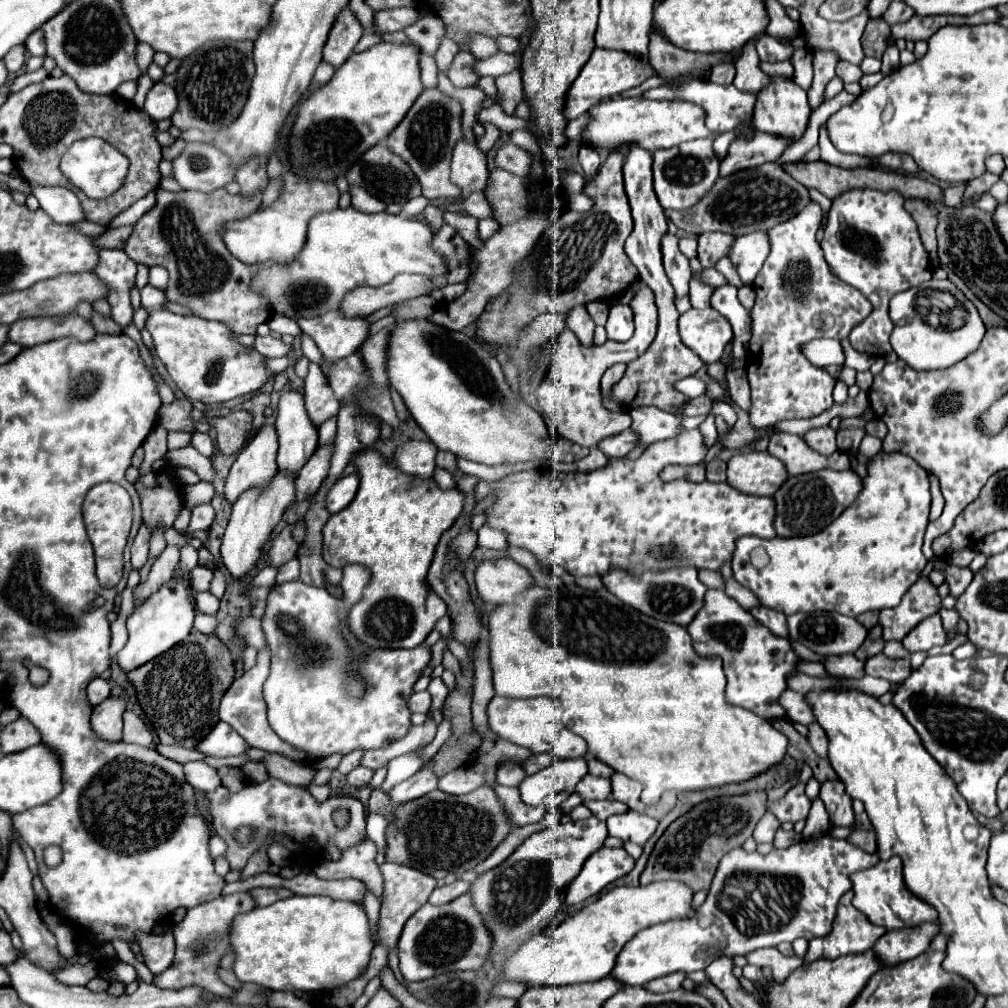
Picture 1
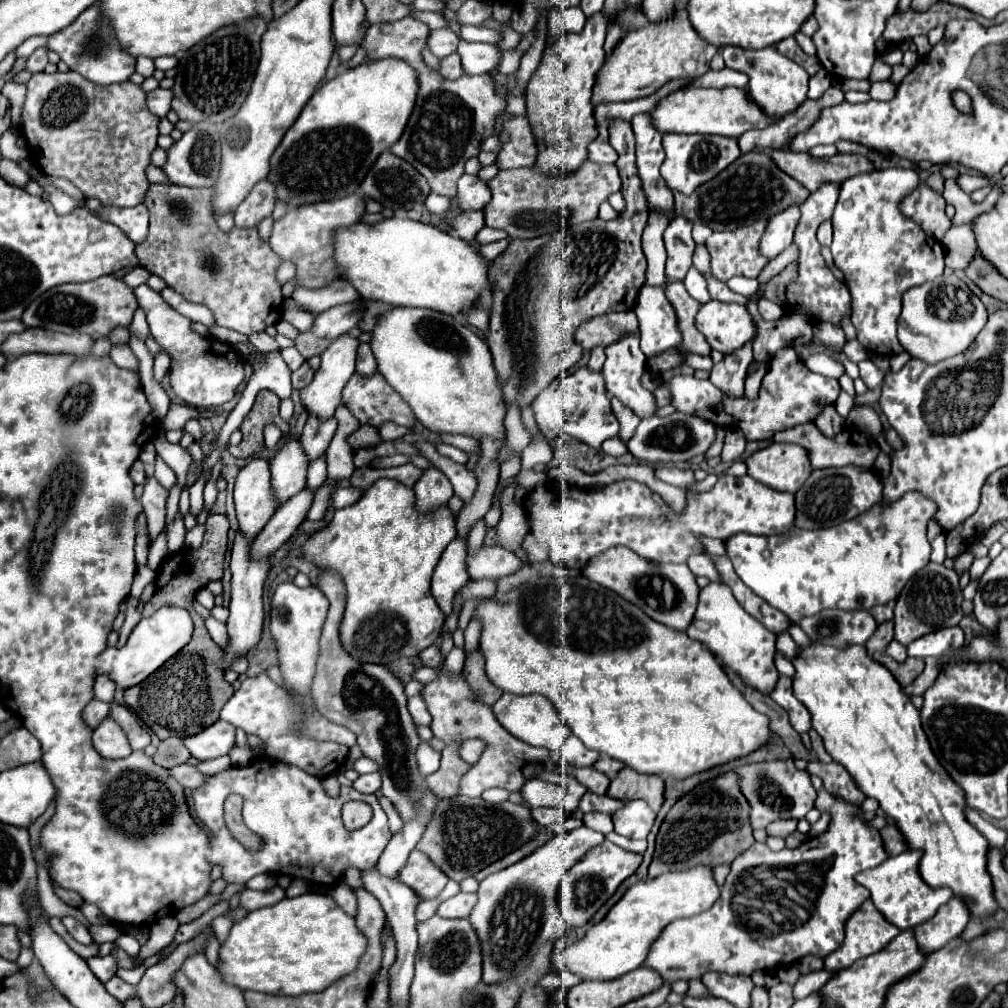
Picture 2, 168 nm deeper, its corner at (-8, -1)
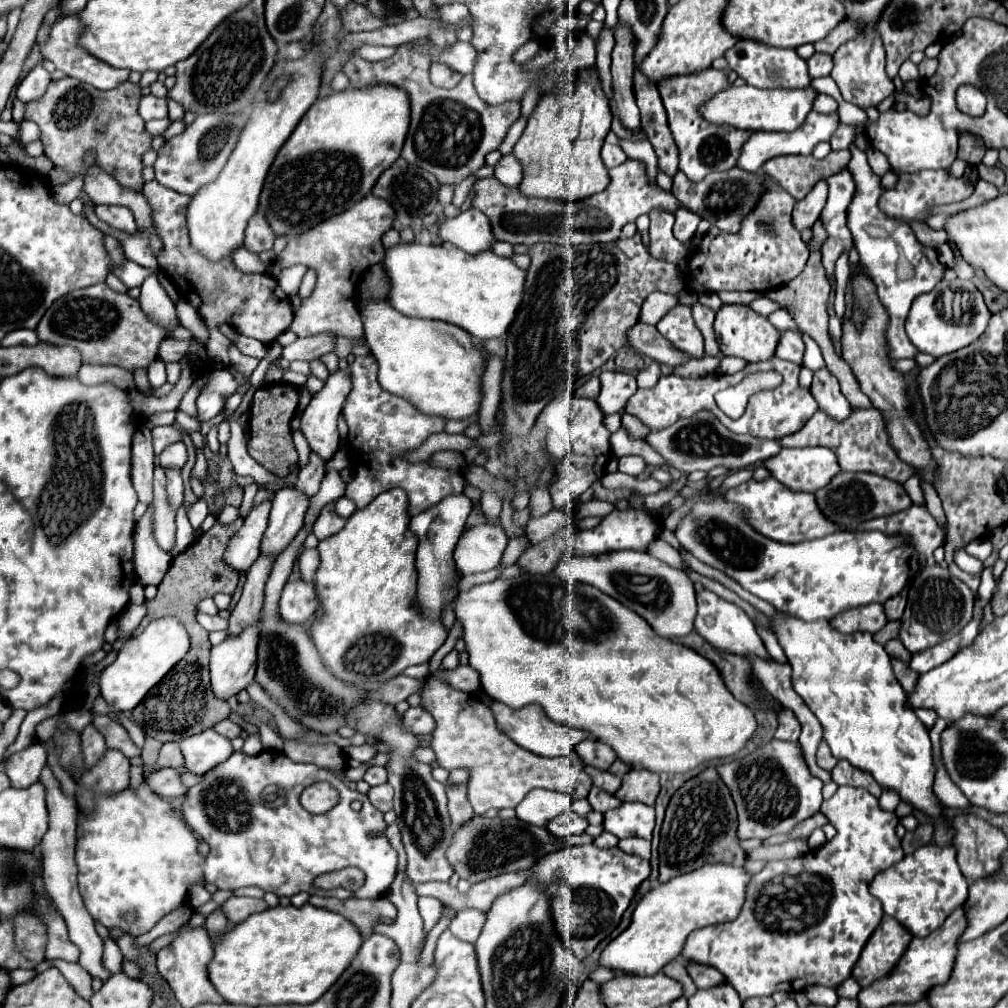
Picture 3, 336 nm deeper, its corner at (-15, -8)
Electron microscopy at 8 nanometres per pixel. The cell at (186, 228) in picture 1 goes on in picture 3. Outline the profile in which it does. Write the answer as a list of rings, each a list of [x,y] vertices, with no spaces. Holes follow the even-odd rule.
[[[155,179],[143,185],[143,193],[151,203],[155,227],[159,237],[163,239],[163,253],[159,255],[157,261],[161,269],[167,273],[167,277],[171,277],[171,281],[179,287],[181,295],[207,321],[211,337],[205,347],[209,353],[209,361],[213,361],[215,367],[223,365],[223,333],[219,331],[221,323],[227,323],[239,329],[241,335],[253,337],[261,343],[273,343],[283,331],[289,329],[293,321],[293,307],[291,307],[289,295],[283,293],[275,277],[269,277],[265,273],[247,275],[247,273],[241,273],[231,259],[211,263],[205,257],[199,257],[191,249],[189,233],[185,225],[185,209],[191,197],[165,189]]]

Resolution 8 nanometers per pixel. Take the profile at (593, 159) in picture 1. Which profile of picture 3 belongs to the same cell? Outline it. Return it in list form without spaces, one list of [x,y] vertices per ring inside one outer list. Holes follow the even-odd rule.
[[[605,143],[605,145],[603,145],[601,157],[603,157],[603,163],[605,163],[607,169],[617,167],[617,165],[621,165],[623,161],[627,161],[625,151],[623,151],[619,145],[611,145],[611,143]]]

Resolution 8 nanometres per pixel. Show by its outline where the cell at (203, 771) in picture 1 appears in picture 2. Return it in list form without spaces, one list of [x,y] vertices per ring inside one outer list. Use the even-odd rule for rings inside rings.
[[[182,764],[182,766],[174,766],[172,770],[172,776],[184,786],[184,788],[200,788],[204,782],[206,782],[206,774],[202,774],[196,766],[192,764]]]

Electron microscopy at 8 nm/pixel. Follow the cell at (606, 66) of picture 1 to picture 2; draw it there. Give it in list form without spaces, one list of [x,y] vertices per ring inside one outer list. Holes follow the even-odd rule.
[[[684,6],[676,10],[676,22],[668,26],[652,26],[648,30],[636,30],[626,34],[614,50],[606,56],[602,68],[596,74],[596,84],[592,92],[592,104],[608,104],[634,100],[640,96],[650,96],[664,84],[676,78],[694,78],[710,68],[712,56],[718,52],[716,46],[706,44],[690,26]]]

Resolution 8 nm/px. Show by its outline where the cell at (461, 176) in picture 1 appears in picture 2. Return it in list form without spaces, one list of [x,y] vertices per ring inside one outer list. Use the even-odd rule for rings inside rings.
[[[464,174],[458,180],[458,204],[464,212],[484,208],[488,200],[490,200],[488,182],[482,182],[478,176],[470,176],[470,174]]]

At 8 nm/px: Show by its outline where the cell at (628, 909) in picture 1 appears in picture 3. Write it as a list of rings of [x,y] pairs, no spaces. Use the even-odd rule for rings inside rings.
[[[707,863],[701,869],[683,873],[651,889],[635,907],[631,925],[613,939],[601,955],[601,965],[633,975],[655,975],[669,961],[677,959],[689,933],[695,929],[737,919],[745,903],[751,875],[743,867]]]

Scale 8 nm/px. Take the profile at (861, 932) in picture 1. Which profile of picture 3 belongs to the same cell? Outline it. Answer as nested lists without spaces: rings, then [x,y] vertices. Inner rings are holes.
[[[885,915],[879,929],[871,935],[871,941],[867,941],[851,977],[857,979],[861,987],[887,977],[903,957],[911,939],[913,935],[907,933],[899,921]]]

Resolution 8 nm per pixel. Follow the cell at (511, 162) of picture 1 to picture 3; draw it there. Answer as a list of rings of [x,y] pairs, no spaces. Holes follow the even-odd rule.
[[[503,155],[499,159],[499,163],[495,165],[495,179],[507,187],[517,187],[521,183],[523,171],[519,161],[515,161],[515,155]]]

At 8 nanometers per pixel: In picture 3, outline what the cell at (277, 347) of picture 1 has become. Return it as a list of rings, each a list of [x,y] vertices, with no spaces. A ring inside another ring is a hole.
[[[239,335],[235,339],[235,347],[243,353],[243,355],[249,355],[249,357],[257,357],[257,359],[263,359],[267,355],[267,345],[263,345],[261,341],[255,341],[251,337],[245,337],[245,335]]]

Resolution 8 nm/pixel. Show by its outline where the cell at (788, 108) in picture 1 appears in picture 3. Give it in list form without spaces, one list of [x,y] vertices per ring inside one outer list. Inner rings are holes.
[[[743,39],[743,41],[737,41],[725,53],[725,59],[729,63],[729,69],[733,69],[741,79],[745,79],[753,87],[805,89],[811,83],[809,73],[807,73],[807,63],[805,63],[805,59],[801,59],[797,55],[795,49],[787,49],[787,47],[781,49],[781,47],[771,47],[771,45],[765,45],[759,41]]]

